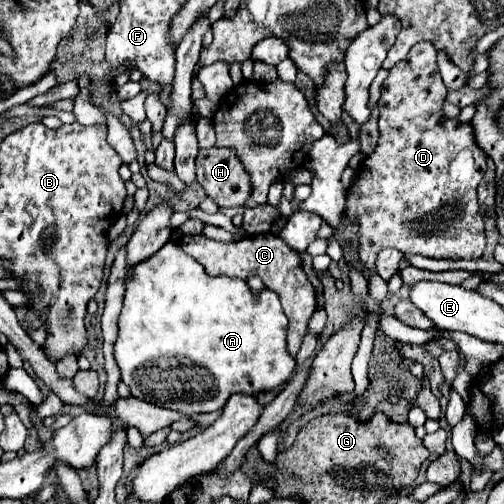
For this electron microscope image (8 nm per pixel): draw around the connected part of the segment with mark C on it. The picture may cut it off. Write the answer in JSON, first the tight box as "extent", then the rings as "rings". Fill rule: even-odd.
{"extent":[176,232,316,356],"rings":[[[268,232],[268,234],[254,234],[254,236],[246,236],[240,242],[220,242],[208,236],[180,236],[176,240],[176,244],[194,260],[198,260],[204,270],[210,276],[236,276],[246,280],[248,276],[260,276],[264,286],[274,290],[280,296],[284,314],[290,322],[288,326],[288,352],[292,356],[298,354],[300,344],[302,344],[302,336],[308,330],[308,322],[312,318],[312,314],[316,312],[316,290],[310,284],[304,268],[302,268],[302,258],[298,252],[294,252],[282,238],[278,238],[276,234]]]}

